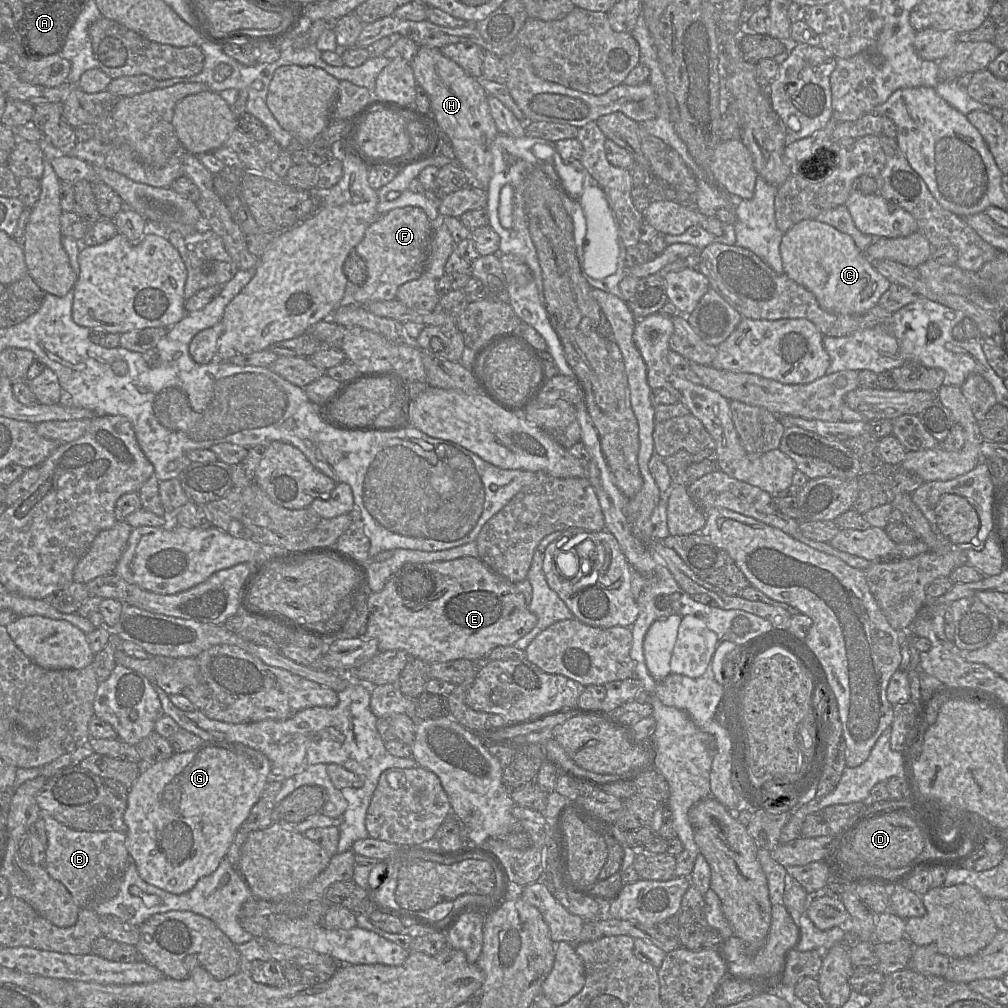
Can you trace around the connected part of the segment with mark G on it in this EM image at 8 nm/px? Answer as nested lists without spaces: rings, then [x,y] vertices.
[[[204,743],[192,751],[174,753],[171,757],[155,764],[144,765],[138,778],[129,789],[127,807],[123,817],[124,823],[127,825],[126,848],[130,855],[130,862],[135,863],[140,877],[148,884],[172,894],[180,895],[190,891],[202,877],[212,874],[218,868],[236,833],[248,818],[253,806],[259,801],[270,779],[271,764],[269,759],[262,752],[240,743]]]

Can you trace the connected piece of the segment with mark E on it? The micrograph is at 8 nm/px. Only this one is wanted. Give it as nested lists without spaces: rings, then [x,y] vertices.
[[[462,557],[448,561],[435,562],[405,561],[387,577],[380,590],[372,591],[364,584],[362,589],[355,595],[353,607],[345,628],[336,637],[328,639],[326,642],[333,639],[347,638],[376,639],[380,652],[387,650],[403,650],[410,657],[421,659],[428,664],[457,659],[485,661],[486,656],[494,648],[498,646],[513,645],[517,640],[531,631],[536,623],[537,617],[530,611],[523,594],[519,591],[516,584],[494,572],[481,561],[479,557]]]

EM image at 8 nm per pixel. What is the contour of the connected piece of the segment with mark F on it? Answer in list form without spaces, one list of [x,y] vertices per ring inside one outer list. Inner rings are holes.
[[[419,207],[395,208],[380,216],[366,230],[362,241],[355,247],[367,266],[367,280],[363,285],[348,281],[345,297],[357,304],[396,299],[398,288],[418,279],[425,271],[430,251],[433,224]]]

